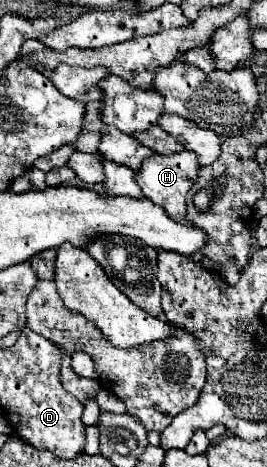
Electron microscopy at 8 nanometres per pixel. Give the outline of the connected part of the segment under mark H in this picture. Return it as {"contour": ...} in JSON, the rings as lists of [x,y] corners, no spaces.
{"contour":[[[183,150],[179,154],[169,154],[169,156],[153,154],[143,162],[143,166],[137,172],[135,180],[141,186],[145,198],[149,198],[151,202],[163,206],[165,212],[173,220],[183,222],[187,218],[187,198],[191,194],[191,188],[197,182],[199,170],[201,170],[201,166],[197,164],[197,156],[193,156],[193,152],[189,152],[189,150]]]}

